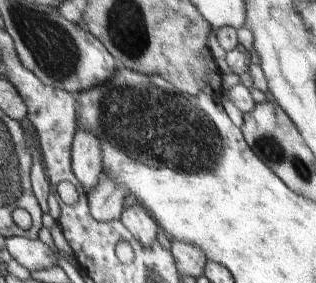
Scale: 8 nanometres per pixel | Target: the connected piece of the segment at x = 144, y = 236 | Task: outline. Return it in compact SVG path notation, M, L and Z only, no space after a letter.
M137 202L134 206L128 206L122 214L121 222L142 247L152 248L154 246L159 224L142 204Z

